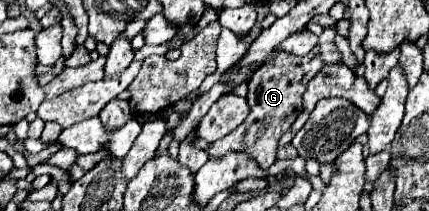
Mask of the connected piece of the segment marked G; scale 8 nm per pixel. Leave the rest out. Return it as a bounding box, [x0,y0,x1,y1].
[206,27,340,169]

